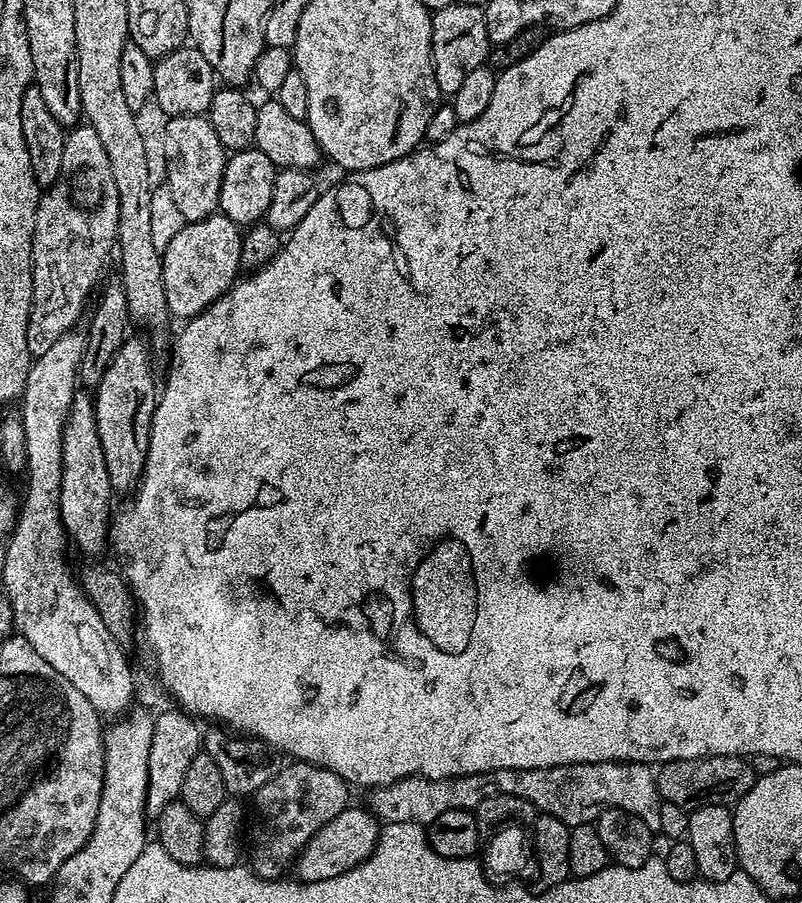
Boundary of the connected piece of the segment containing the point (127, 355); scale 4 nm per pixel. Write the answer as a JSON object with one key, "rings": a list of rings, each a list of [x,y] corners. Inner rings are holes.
{"rings":[[[129,335],[114,354],[102,382],[94,389],[96,429],[106,457],[106,474],[110,474],[113,493],[131,493],[140,483],[150,446],[150,430],[158,399],[158,380],[152,377],[152,356],[140,336]]]}

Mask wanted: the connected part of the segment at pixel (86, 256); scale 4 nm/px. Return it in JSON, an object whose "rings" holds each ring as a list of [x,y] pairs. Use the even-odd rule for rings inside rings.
{"rings":[[[73,127],[64,137],[62,170],[58,174],[58,182],[43,189],[34,222],[32,305],[26,326],[26,346],[32,351],[33,357],[46,354],[46,350],[50,350],[50,346],[54,346],[54,342],[58,342],[58,338],[62,338],[64,334],[73,331],[79,325],[76,323],[79,322],[84,307],[86,307],[86,312],[101,283],[100,271],[103,270],[108,255],[111,252],[113,255],[117,230],[118,186],[114,186],[114,174],[110,174],[110,158],[106,158],[106,150],[102,147],[98,134],[94,134],[92,128]]]}

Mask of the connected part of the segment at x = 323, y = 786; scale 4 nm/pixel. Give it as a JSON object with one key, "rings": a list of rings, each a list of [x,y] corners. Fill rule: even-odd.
{"rings":[[[288,762],[281,772],[273,771],[254,793],[260,821],[252,832],[252,871],[264,880],[281,879],[287,873],[284,871],[295,865],[306,842],[310,842],[326,822],[338,818],[338,814],[349,807],[348,791],[348,781],[317,764]]]}

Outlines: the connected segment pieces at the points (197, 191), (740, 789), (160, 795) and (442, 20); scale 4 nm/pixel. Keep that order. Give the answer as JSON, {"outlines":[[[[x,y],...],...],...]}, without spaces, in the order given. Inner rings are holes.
{"outlines":[[[[207,115],[174,116],[167,121],[164,128],[164,168],[168,171],[166,187],[174,197],[175,204],[186,222],[201,220],[213,215],[220,207],[220,191],[222,190],[222,174],[228,161],[222,142],[218,142],[218,134],[214,134],[214,126]]],[[[699,756],[693,760],[671,760],[669,764],[659,765],[656,772],[656,785],[661,801],[665,804],[682,806],[686,809],[700,808],[704,804],[723,804],[734,806],[754,786],[757,774],[751,763],[742,756]]],[[[172,706],[169,712],[164,712],[161,716],[157,715],[153,719],[154,734],[150,742],[150,766],[144,807],[149,817],[157,818],[166,806],[180,799],[186,770],[202,750],[202,728],[195,723],[199,724],[189,713],[176,706]]],[[[453,2],[450,6],[438,8],[432,12],[434,82],[438,82],[438,90],[445,97],[451,98],[472,71],[485,67],[489,56],[486,18],[484,9],[479,3],[476,5]]]]}

